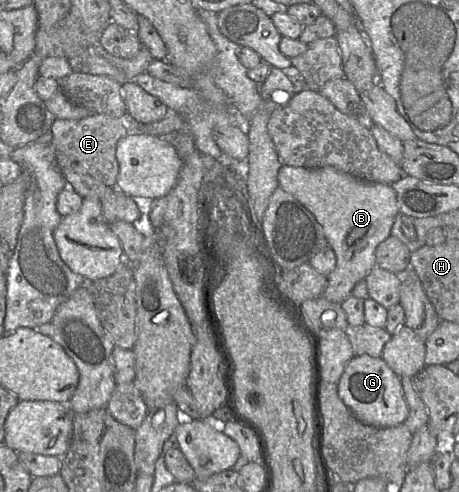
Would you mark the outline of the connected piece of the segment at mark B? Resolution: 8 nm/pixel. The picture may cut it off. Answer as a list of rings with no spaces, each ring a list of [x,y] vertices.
[[[283,165],[278,173],[278,181],[279,181],[279,186],[284,191],[286,191],[287,193],[295,197],[310,213],[312,213],[315,219],[322,226],[326,239],[328,241],[328,244],[334,250],[337,257],[336,267],[334,271],[328,275],[328,283],[322,296],[325,297],[330,302],[342,305],[344,300],[348,298],[350,295],[352,295],[353,289],[356,286],[356,284],[362,280],[365,280],[368,273],[370,273],[373,270],[373,268],[377,266],[376,257],[375,257],[376,249],[383,241],[385,241],[391,235],[391,229],[392,229],[393,223],[399,211],[395,190],[393,189],[392,185],[377,183],[377,182],[370,182],[363,179],[359,179],[348,173],[339,171],[330,166],[323,167],[323,168],[303,168],[303,167]]]

